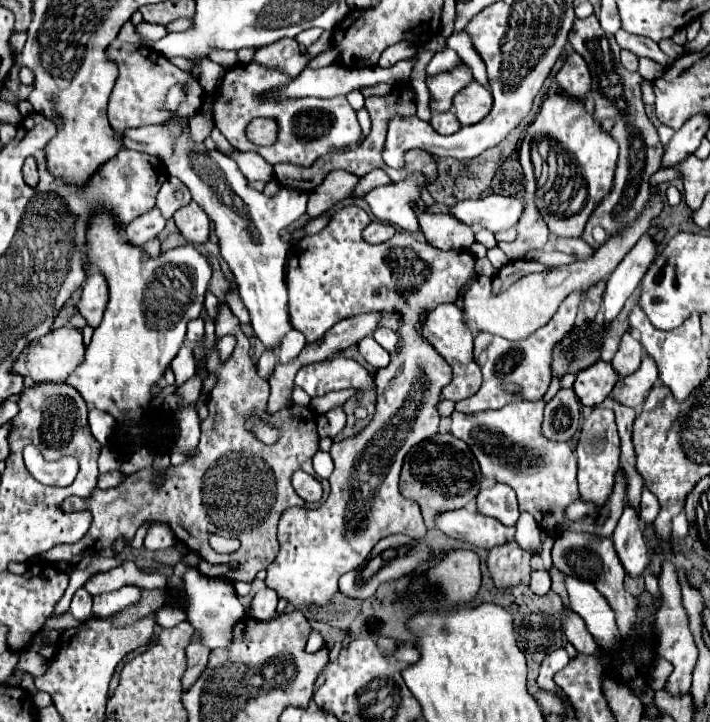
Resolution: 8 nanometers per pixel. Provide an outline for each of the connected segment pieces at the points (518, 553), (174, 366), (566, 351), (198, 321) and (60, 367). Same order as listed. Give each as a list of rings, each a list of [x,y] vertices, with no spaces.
[[[517,542],[503,544],[493,550],[489,550],[487,568],[493,578],[495,588],[499,590],[511,590],[525,582],[525,578],[531,574],[529,566],[531,554],[521,550]]]
[[[183,344],[175,360],[171,362],[171,370],[175,374],[175,386],[181,386],[195,374],[195,358],[189,344]]]
[[[585,322],[581,326],[575,326],[561,342],[557,342],[551,360],[553,378],[577,374],[579,370],[585,370],[599,362],[603,346],[601,334],[603,330],[595,322]]]
[[[195,318],[195,320],[189,320],[189,326],[187,326],[187,340],[191,342],[191,344],[195,344],[203,334],[205,334],[205,330],[203,330],[203,318]]]
[[[65,326],[59,330],[51,330],[49,334],[31,342],[25,352],[21,352],[17,364],[13,364],[13,372],[25,378],[29,376],[33,382],[63,382],[79,364],[83,364],[85,350],[87,348],[83,344],[83,332],[79,328]]]

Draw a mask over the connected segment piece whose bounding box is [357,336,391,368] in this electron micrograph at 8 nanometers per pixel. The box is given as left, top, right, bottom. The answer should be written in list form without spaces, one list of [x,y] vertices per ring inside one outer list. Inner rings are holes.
[[[371,336],[361,340],[359,344],[359,354],[373,366],[373,368],[385,368],[389,364],[389,352],[385,352]]]

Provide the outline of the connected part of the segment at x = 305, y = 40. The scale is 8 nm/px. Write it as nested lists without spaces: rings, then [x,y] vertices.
[[[309,28],[309,30],[299,33],[296,40],[300,45],[309,48],[311,44],[315,44],[319,40],[319,36],[321,36],[321,28]]]

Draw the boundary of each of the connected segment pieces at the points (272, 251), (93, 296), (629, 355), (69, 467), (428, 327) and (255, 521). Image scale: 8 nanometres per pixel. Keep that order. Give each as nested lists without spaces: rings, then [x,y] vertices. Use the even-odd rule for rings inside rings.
[[[187,132],[177,140],[175,144],[175,156],[165,160],[167,172],[175,178],[179,178],[189,190],[193,200],[209,214],[209,218],[215,224],[215,232],[219,236],[219,246],[221,246],[221,256],[229,264],[229,268],[235,274],[235,282],[239,286],[239,294],[243,298],[245,308],[251,314],[251,326],[255,330],[255,336],[263,342],[263,346],[271,352],[279,352],[283,336],[293,328],[289,322],[287,314],[287,292],[285,292],[285,264],[287,264],[287,252],[289,244],[285,244],[279,238],[279,232],[287,228],[289,224],[297,222],[305,214],[305,204],[307,204],[307,194],[297,192],[293,188],[281,188],[275,196],[267,198],[263,192],[251,190],[247,186],[245,176],[239,172],[237,164],[223,156],[219,150],[207,150],[203,144],[191,144]]]
[[[101,272],[91,274],[83,286],[79,312],[87,318],[87,324],[91,324],[93,328],[97,328],[97,324],[101,322],[107,300],[109,300],[109,286],[105,282],[105,276]]]
[[[625,332],[619,344],[619,350],[615,352],[611,364],[613,368],[619,372],[619,376],[627,376],[631,372],[635,372],[641,364],[641,342],[637,342],[637,338],[631,332]]]
[[[27,446],[23,450],[23,458],[31,476],[47,486],[69,486],[79,471],[78,461],[71,456],[57,462],[47,462],[35,446]]]
[[[441,304],[435,310],[427,312],[427,318],[423,320],[421,332],[423,332],[423,338],[453,368],[453,380],[451,380],[451,384],[447,384],[447,388],[443,388],[441,396],[445,400],[453,400],[453,402],[459,402],[459,400],[473,396],[481,386],[481,370],[479,370],[479,366],[475,364],[475,358],[473,358],[473,334],[463,322],[463,312],[455,304]]]
[[[223,302],[217,308],[215,324],[215,346],[207,356],[207,370],[217,376],[217,384],[209,396],[209,418],[201,422],[201,442],[193,460],[189,460],[189,464],[169,466],[159,486],[153,482],[155,470],[147,468],[127,476],[127,480],[117,488],[95,488],[93,494],[85,498],[85,510],[89,510],[93,516],[89,532],[75,544],[53,546],[41,555],[42,560],[65,560],[77,564],[91,548],[109,548],[117,540],[123,540],[125,546],[129,546],[137,528],[145,520],[169,524],[179,542],[187,544],[189,550],[197,552],[211,564],[241,562],[241,568],[237,568],[237,576],[233,576],[233,580],[253,582],[255,574],[265,570],[277,558],[277,524],[281,514],[291,506],[307,506],[307,502],[295,492],[291,476],[297,470],[315,476],[311,458],[319,450],[315,424],[317,414],[311,408],[289,404],[269,416],[265,410],[269,382],[257,376],[255,364],[249,356],[249,338],[243,334],[239,320],[233,316],[229,306]],[[223,336],[233,336],[237,340],[231,358],[225,362],[219,358],[217,350],[217,342]],[[249,416],[257,416],[265,424],[277,428],[279,440],[273,446],[263,444],[245,428],[245,420]],[[209,532],[239,538],[241,548],[231,554],[217,554],[207,542]]]

